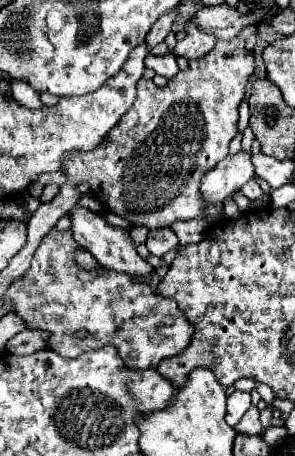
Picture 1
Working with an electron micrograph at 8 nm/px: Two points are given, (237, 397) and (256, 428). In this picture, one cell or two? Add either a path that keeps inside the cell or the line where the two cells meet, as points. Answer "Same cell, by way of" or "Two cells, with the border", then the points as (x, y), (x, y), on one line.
Two cells, with the border (235, 427), (241, 421), (241, 418), (243, 418), (245, 412), (247, 412), (247, 410), (249, 410), (249, 408), (252, 406)

